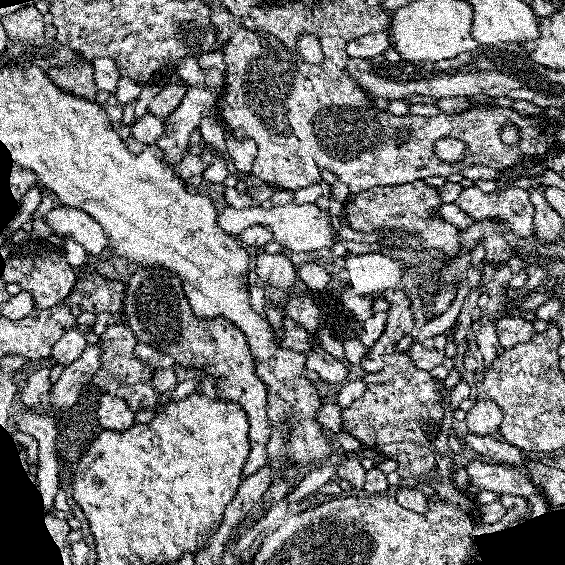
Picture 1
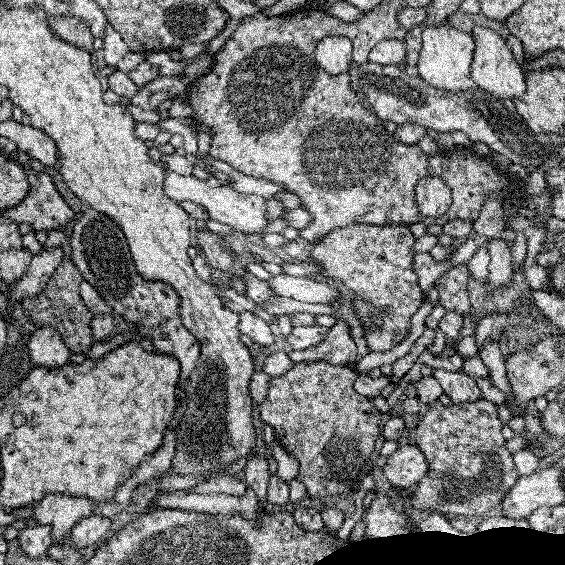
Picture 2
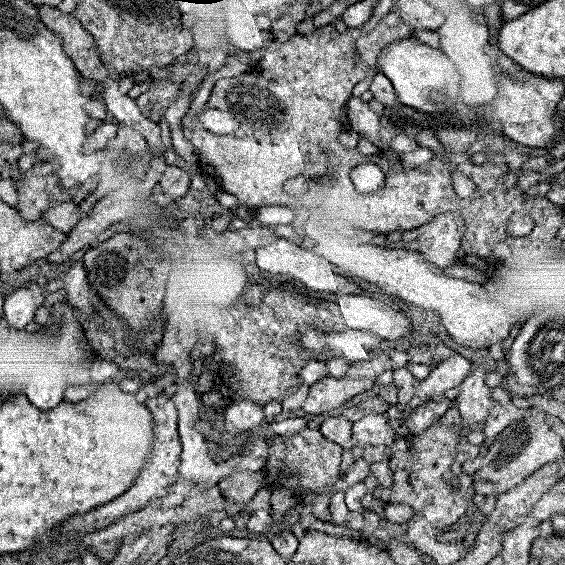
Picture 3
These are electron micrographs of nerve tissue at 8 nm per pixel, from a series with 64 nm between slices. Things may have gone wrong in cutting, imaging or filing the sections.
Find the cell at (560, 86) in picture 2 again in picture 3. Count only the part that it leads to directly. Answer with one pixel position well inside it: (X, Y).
(522, 111)

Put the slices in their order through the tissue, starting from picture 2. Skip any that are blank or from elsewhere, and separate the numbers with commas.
2, 1, 3

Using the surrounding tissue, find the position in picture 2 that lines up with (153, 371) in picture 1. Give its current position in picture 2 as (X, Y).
(96, 312)

